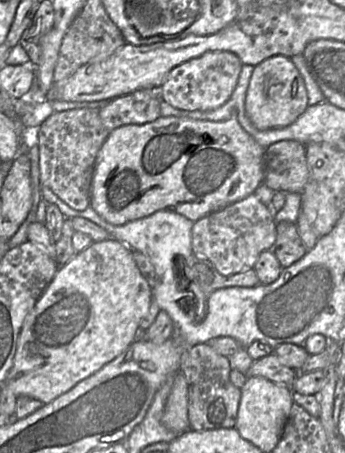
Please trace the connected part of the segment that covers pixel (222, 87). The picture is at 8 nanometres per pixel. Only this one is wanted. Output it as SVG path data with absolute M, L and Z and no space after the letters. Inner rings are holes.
M231 51L206 52L171 70L160 87L161 99L173 107L188 111L210 111L223 105L232 95L242 62Z

